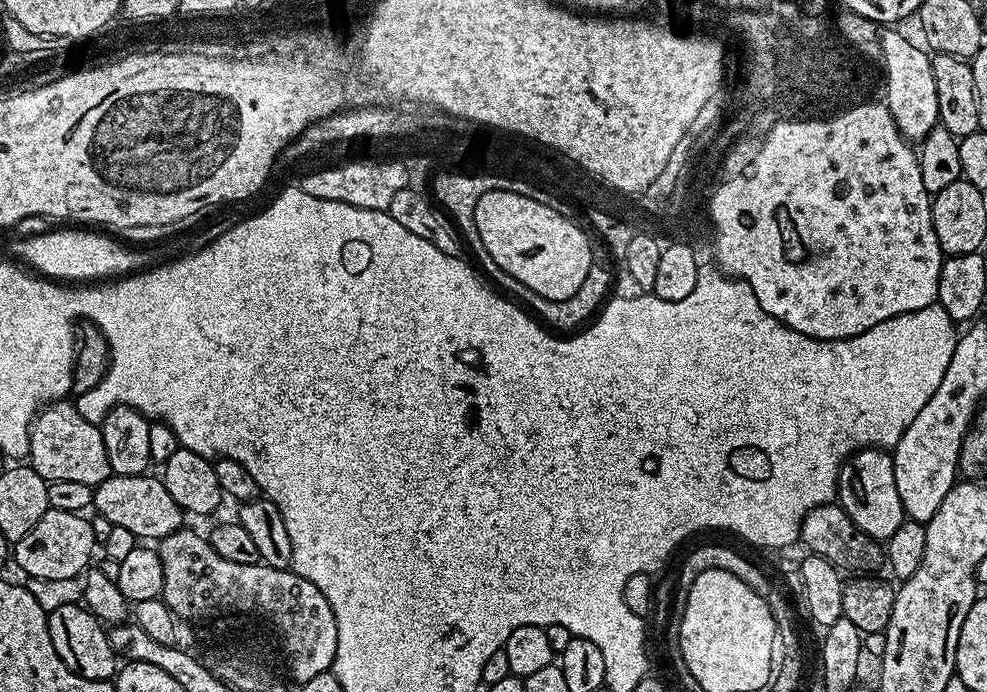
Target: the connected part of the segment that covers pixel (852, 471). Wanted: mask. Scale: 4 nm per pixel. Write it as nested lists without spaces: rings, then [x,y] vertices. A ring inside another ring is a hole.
[[[875,446],[857,451],[841,467],[838,477],[838,503],[861,532],[877,541],[887,541],[899,529],[906,513],[900,505],[896,479],[892,469],[893,457]]]

